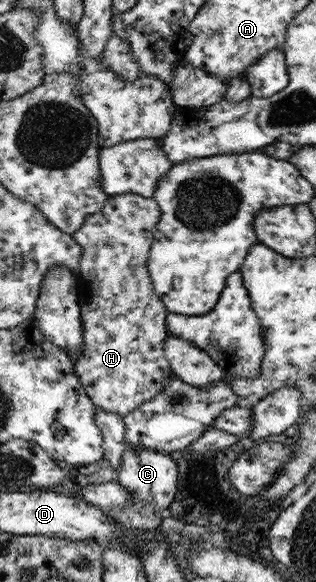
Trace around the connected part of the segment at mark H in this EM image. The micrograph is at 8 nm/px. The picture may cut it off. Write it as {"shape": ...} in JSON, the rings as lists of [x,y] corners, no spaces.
{"shape":[[[140,194],[111,196],[106,208],[88,217],[86,225],[74,235],[83,244],[83,272],[79,277],[80,301],[86,325],[84,356],[76,362],[77,373],[82,377],[96,405],[127,417],[140,406],[152,401],[168,385],[173,367],[167,356],[168,314],[170,309],[155,288],[150,261],[155,248],[156,231],[164,211],[156,197]]]}

